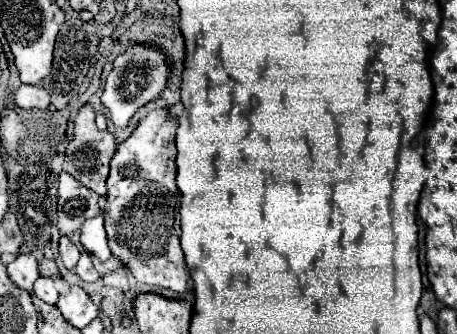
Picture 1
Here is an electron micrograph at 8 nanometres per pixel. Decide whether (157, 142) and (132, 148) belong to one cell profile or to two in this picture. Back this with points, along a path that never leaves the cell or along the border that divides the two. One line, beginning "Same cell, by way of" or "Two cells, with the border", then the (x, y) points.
Same cell, by way of (157, 146)

